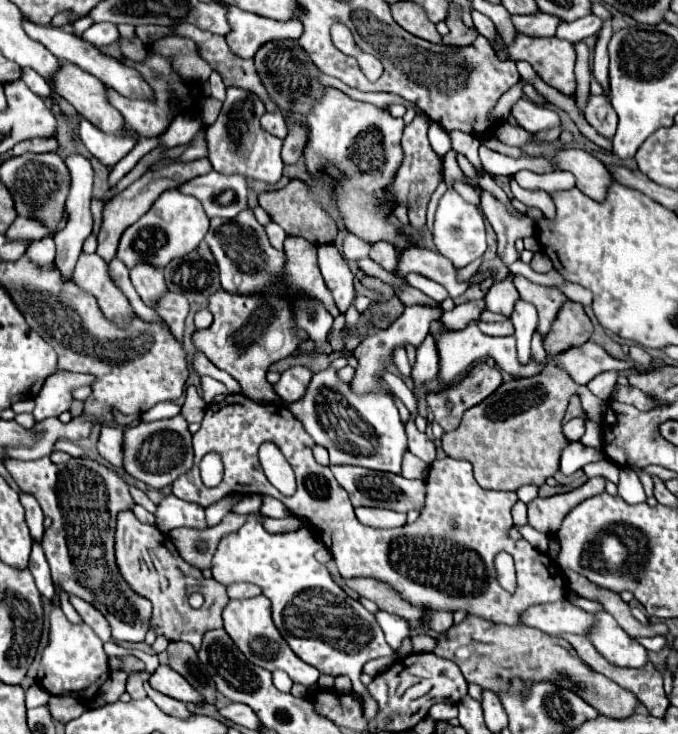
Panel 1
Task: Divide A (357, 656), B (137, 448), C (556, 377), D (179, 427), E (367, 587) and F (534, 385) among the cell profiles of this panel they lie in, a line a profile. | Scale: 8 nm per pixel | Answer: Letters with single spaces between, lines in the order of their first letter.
A
B D
C F
E

